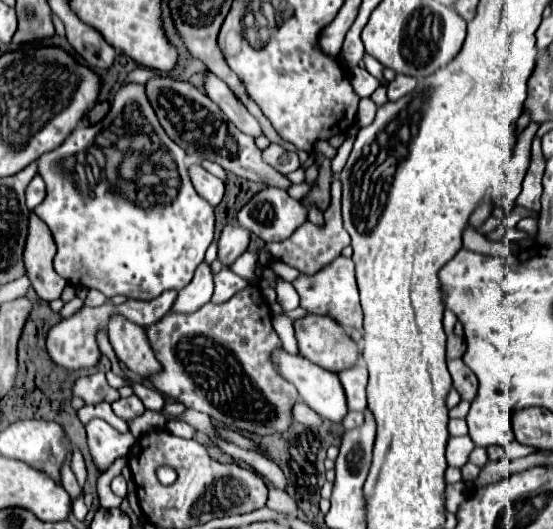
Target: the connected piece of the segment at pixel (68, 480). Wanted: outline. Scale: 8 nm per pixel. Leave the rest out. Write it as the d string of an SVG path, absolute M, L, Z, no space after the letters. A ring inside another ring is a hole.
M68 454L66 460L64 460L64 464L62 464L62 486L72 494L72 498L76 498L80 494L80 486L76 482L76 476L74 476L72 468L70 468L70 458L72 456Z

